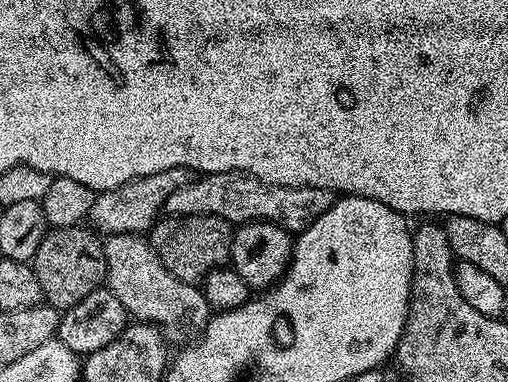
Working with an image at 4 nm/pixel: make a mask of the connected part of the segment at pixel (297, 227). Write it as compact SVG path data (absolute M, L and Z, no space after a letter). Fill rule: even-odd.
M244 173L207 174L186 181L171 196L167 196L164 213L174 218L186 218L192 214L219 216L231 224L242 222L274 222L290 232L305 230L335 201L332 190L311 188L310 186L272 186L251 178Z

